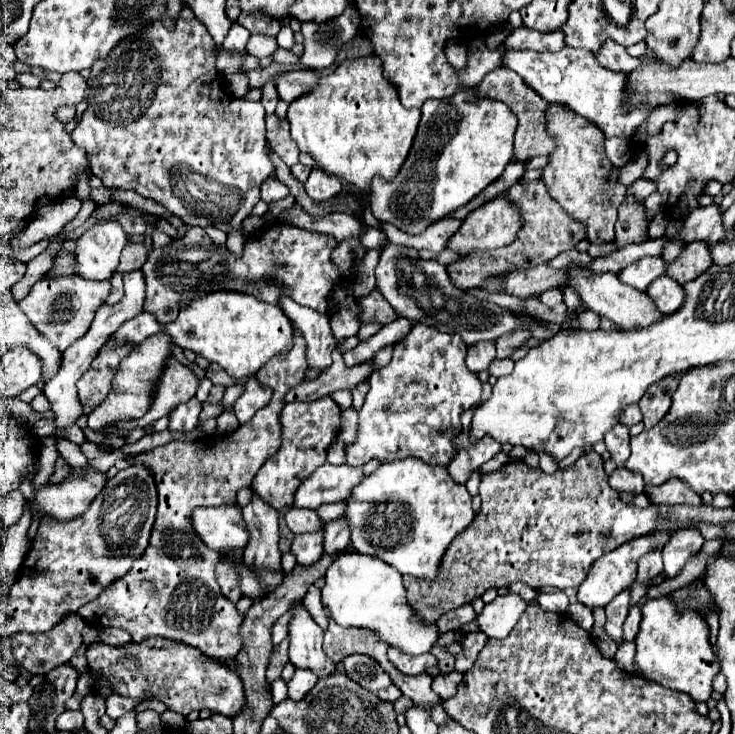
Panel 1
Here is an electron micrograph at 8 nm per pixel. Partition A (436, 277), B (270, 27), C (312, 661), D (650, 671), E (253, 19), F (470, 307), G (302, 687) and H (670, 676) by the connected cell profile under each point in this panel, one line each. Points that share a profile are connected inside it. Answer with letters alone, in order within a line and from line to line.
A F
B E
C
D H
G

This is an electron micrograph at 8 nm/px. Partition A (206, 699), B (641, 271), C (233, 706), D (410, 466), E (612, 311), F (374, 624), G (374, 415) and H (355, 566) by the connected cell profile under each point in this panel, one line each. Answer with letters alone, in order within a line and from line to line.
A C
B
D
E
F H
G

